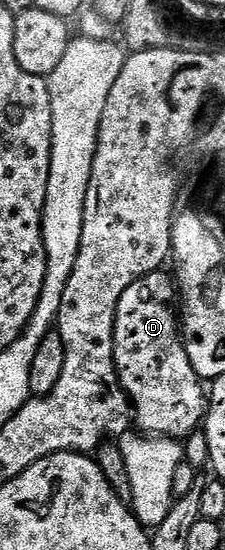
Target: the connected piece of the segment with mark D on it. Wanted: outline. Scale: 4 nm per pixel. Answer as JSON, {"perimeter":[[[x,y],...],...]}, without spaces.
{"perimeter":[[[166,271],[149,273],[136,279],[136,283],[120,295],[114,324],[114,366],[118,368],[118,382],[130,399],[137,428],[143,434],[185,439],[203,424],[208,393],[202,378],[196,375],[192,367],[192,359],[188,359],[186,344],[182,342],[180,313],[176,308],[176,281]]]}

